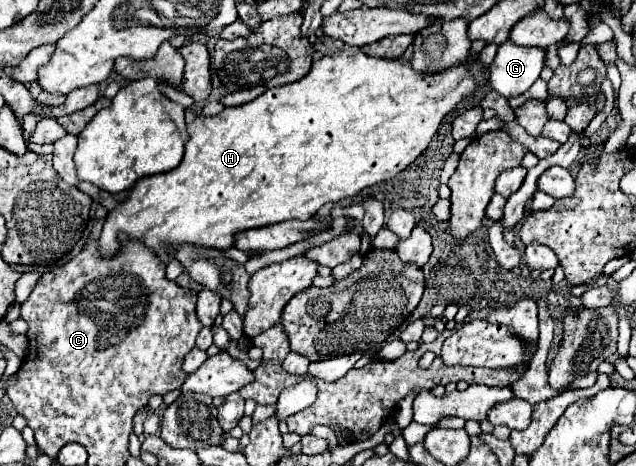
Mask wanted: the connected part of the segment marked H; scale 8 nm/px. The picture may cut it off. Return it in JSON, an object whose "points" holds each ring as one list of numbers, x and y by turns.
{"points":[[344,45,344,49,340,49,340,53,334,55,326,55,320,61,314,61,310,73,306,77,302,77,296,83,288,83,284,87,276,87,276,89,268,89,266,93,262,93,260,97,256,97,254,101,240,105,240,107,226,107,220,115,214,117,204,117,198,115,190,125,188,125,188,143,186,143,186,153,184,159,180,161,180,165,176,169,172,169,170,173,160,173,160,175,152,175,152,177,144,177,140,181,136,181,132,185,132,189,128,191,128,197,120,201,120,205,116,205,112,211,108,211,106,219,104,219,104,227,102,233,98,237,98,253,108,259,108,257,116,257,122,249,120,243,120,235,128,235,130,239,136,239,140,243,144,243,148,249,152,249,160,259,172,259,178,251,178,247,182,245,196,245,196,247,214,247,218,251,226,251,230,247,234,247,236,243,236,235,248,229,256,229,256,227,266,227,272,223,282,223,282,221,290,221,290,219,298,219,298,221,306,221,310,219,324,203,328,201,342,201,348,197,356,197,360,195,364,189,380,183,380,181,388,181,392,177,396,177,402,169,406,169,430,143,432,135,438,131,442,119,466,97,476,89,476,83,472,81,472,77,466,73,466,65,472,63,472,57,468,57,468,61,460,67,448,69,444,71,444,75,422,75,418,71,414,71,410,67,410,63,402,63,400,59,396,61,384,61,384,59,376,59,376,57,368,57,362,53,360,47,350,47]]}

